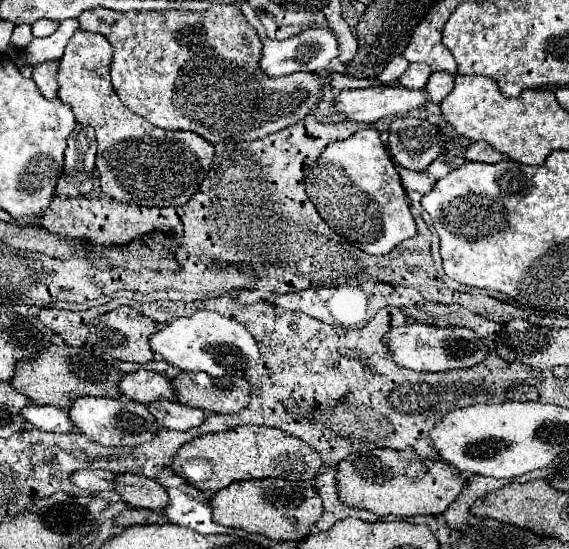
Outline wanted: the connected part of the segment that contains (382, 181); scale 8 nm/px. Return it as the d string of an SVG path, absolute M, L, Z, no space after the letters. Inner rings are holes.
M366 128L354 136L338 142L330 142L322 156L308 168L306 192L318 208L324 222L344 238L370 238L370 246L398 246L400 242L416 234L416 224L410 214L410 204L402 188L400 176L380 142L380 132Z

